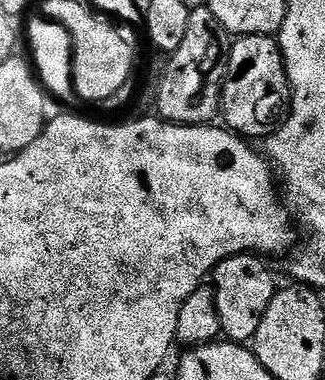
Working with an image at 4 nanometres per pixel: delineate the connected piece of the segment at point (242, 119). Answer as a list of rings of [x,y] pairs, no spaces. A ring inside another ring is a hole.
[[[239,36],[230,45],[230,61],[222,84],[220,116],[229,131],[243,137],[271,136],[282,123],[290,103],[290,79],[282,47],[274,36]]]

